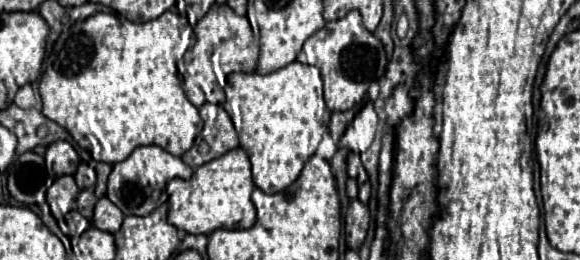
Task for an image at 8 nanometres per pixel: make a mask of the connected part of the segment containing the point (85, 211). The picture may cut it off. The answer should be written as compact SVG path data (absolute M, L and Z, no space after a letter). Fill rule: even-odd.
M94 188L81 190L81 192L79 192L79 196L77 196L79 212L81 212L85 218L89 218L89 220L91 220L91 216L93 216L95 202L97 202L97 198L95 198Z

